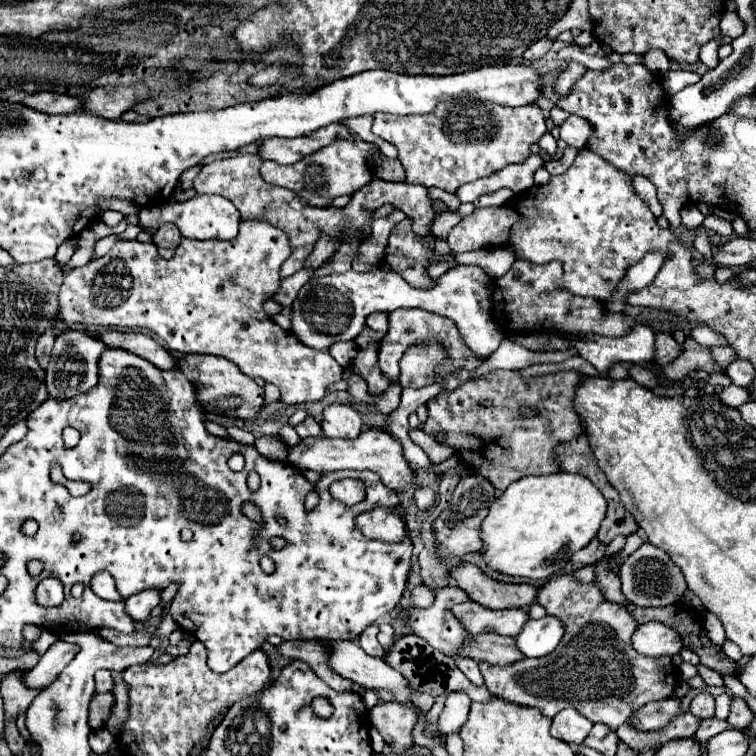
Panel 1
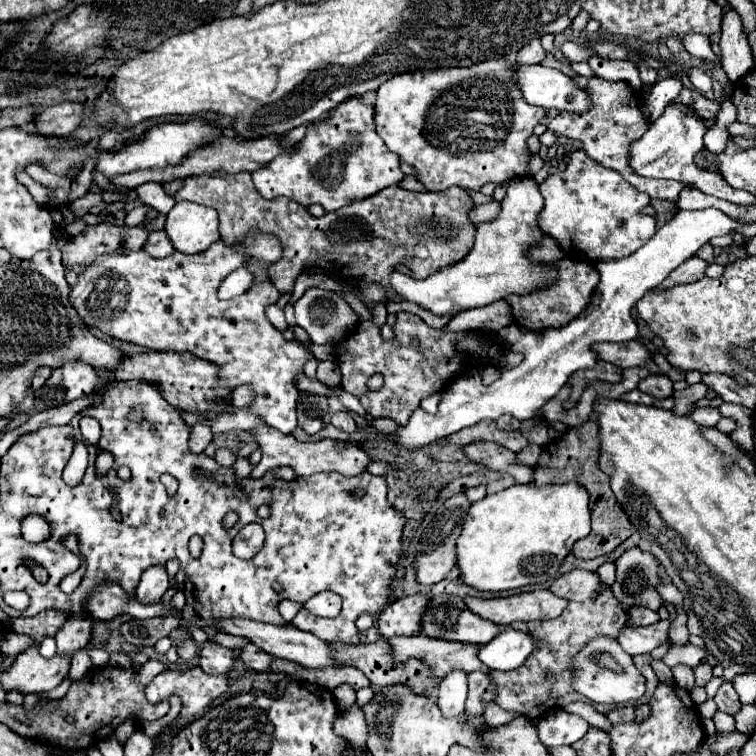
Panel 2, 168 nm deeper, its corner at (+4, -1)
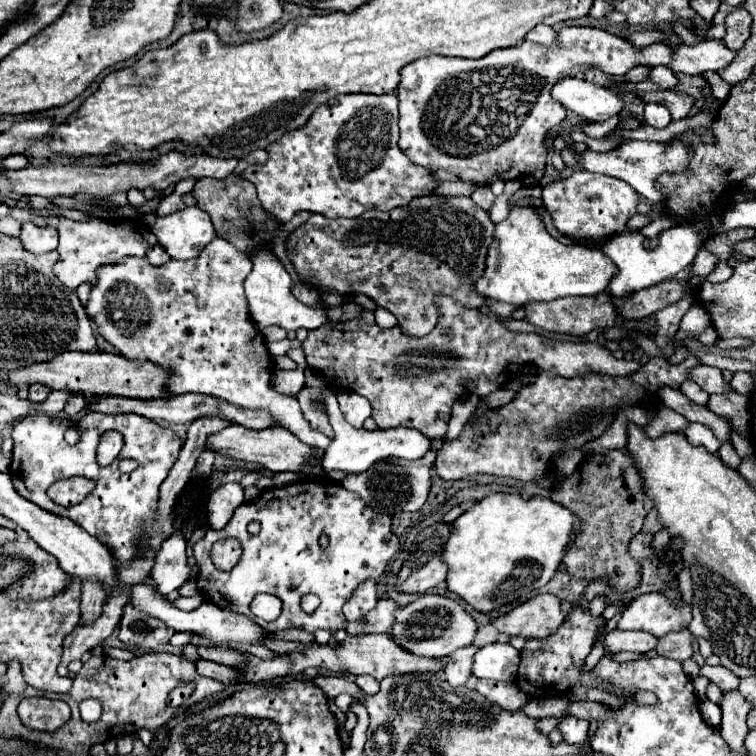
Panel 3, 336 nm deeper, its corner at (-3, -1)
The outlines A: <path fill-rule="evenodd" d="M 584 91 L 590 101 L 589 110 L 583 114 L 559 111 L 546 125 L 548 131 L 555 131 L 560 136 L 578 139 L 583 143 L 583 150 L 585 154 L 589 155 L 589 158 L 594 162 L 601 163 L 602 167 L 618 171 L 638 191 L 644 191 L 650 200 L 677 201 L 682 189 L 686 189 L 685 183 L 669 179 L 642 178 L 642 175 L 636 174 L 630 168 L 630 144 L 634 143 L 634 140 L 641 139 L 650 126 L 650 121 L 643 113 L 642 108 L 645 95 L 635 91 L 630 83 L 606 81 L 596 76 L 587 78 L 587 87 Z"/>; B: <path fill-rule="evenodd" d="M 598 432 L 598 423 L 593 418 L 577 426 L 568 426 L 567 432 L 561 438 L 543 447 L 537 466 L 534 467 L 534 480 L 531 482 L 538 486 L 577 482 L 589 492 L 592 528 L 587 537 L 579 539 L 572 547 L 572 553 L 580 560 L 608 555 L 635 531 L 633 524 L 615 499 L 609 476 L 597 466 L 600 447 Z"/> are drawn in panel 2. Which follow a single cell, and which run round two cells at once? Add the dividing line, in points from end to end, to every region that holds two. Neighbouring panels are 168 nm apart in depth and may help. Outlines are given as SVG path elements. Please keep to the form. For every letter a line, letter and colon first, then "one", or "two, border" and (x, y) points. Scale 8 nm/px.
A: one
B: one

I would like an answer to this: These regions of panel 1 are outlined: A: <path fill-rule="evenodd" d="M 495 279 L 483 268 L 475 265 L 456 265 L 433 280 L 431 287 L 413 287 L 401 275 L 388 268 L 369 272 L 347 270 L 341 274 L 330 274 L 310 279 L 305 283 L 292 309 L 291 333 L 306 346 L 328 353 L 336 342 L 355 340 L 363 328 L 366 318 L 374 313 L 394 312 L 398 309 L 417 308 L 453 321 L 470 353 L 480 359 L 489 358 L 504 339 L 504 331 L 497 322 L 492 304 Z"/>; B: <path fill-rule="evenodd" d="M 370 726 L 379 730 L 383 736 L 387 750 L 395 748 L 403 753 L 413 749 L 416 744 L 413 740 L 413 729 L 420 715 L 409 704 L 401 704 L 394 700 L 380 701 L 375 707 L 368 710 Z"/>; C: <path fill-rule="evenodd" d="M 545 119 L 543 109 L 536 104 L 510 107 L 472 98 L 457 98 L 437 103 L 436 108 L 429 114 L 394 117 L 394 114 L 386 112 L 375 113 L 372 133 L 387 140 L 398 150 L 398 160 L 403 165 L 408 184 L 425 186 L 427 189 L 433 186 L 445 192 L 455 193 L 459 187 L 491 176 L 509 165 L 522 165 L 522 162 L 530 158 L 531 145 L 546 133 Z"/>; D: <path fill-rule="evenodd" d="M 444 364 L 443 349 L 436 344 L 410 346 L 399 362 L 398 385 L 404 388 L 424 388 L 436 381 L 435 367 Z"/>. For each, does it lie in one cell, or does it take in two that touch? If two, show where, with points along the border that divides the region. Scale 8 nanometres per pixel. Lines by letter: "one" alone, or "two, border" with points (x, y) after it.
A: one
B: one
C: one
D: one

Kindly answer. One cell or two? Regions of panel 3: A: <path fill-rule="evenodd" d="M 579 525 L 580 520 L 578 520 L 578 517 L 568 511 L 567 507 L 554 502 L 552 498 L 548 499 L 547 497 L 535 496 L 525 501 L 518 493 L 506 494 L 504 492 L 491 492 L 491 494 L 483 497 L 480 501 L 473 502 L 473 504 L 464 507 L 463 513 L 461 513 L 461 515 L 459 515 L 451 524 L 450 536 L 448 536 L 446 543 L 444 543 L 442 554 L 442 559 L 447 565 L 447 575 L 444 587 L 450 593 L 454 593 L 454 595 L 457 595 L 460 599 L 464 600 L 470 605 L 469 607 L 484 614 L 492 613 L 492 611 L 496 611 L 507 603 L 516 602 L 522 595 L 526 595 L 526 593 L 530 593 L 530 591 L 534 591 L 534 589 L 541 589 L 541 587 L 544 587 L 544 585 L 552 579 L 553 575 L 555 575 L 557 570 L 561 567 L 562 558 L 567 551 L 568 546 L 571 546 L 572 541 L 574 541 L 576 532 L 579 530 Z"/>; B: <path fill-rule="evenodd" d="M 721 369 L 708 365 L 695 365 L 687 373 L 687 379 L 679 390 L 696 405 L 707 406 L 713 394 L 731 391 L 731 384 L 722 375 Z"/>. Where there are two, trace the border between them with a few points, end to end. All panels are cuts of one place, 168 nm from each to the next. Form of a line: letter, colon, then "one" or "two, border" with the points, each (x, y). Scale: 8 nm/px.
A: one
B: two, border (687, 379), (690, 378), (711, 395)

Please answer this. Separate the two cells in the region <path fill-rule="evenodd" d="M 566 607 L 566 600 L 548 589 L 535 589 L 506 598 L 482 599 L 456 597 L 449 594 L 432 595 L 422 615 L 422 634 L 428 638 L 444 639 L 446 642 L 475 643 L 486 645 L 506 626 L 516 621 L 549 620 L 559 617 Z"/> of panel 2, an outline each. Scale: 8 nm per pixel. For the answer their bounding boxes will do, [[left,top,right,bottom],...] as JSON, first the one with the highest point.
[[465,589,566,629],[422,594,502,645]]

